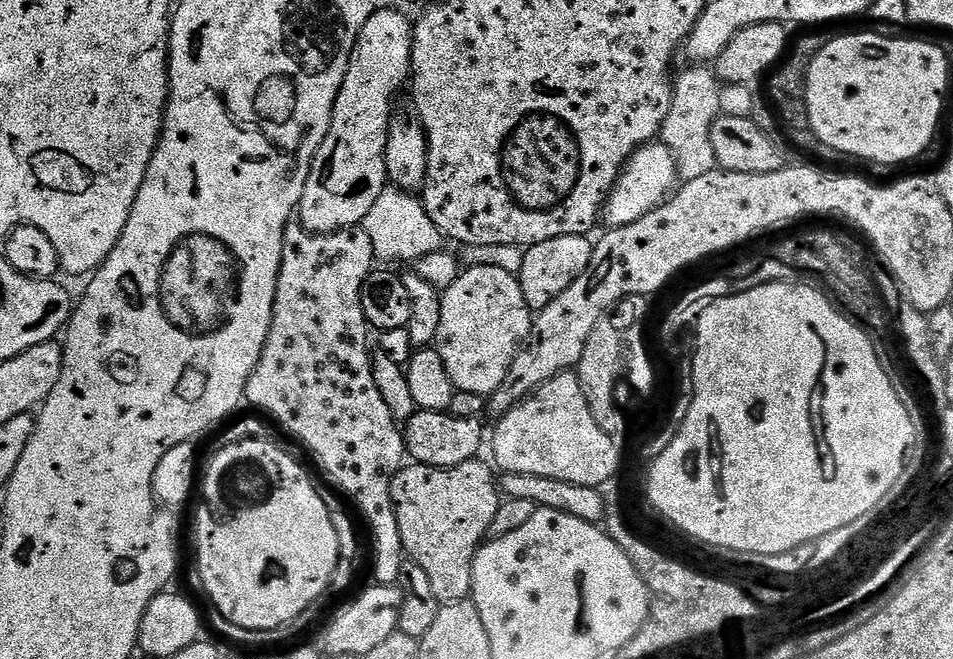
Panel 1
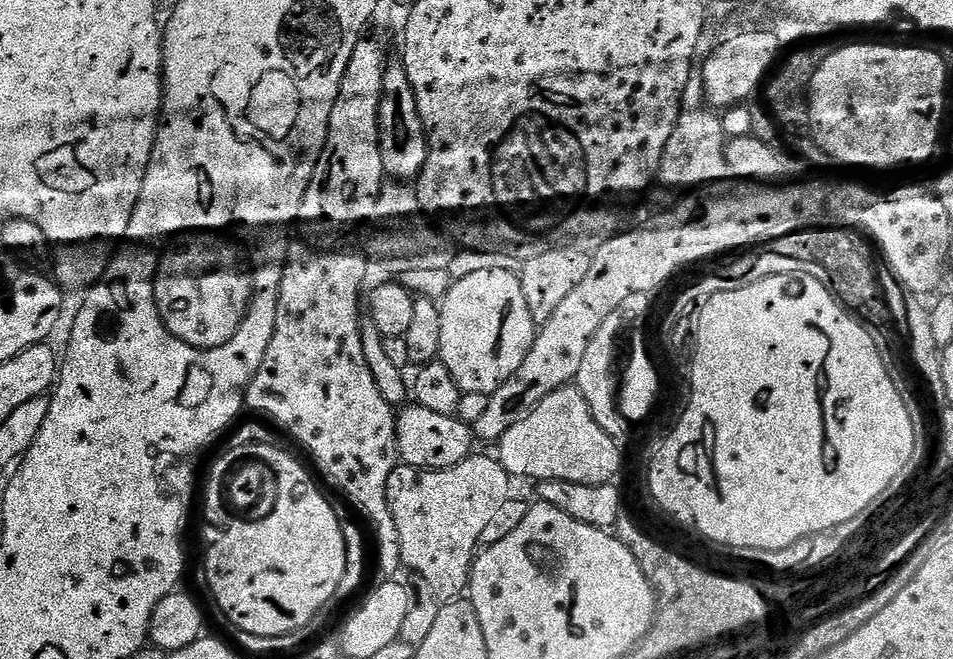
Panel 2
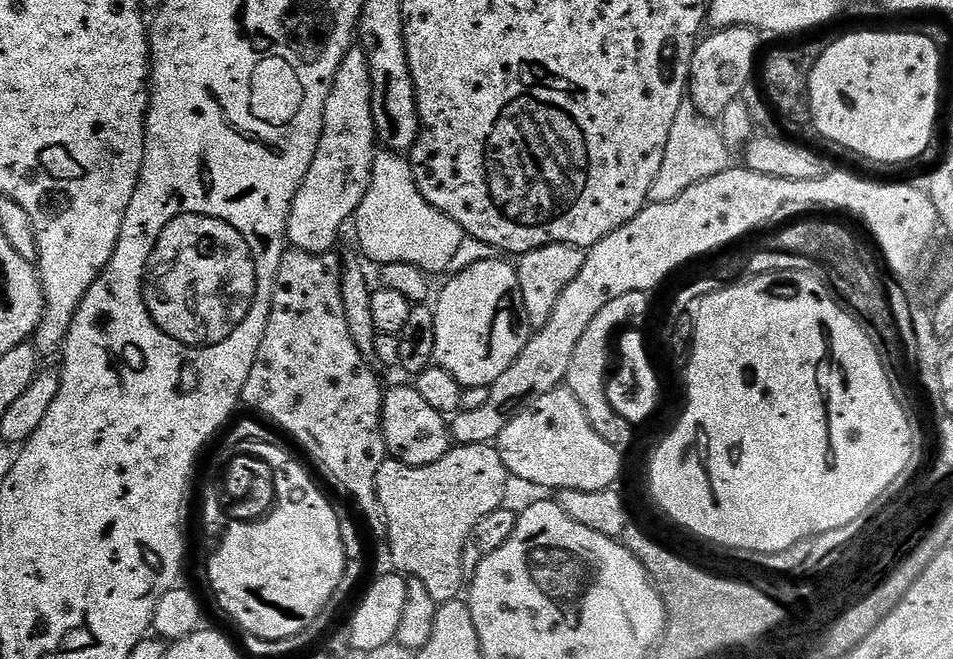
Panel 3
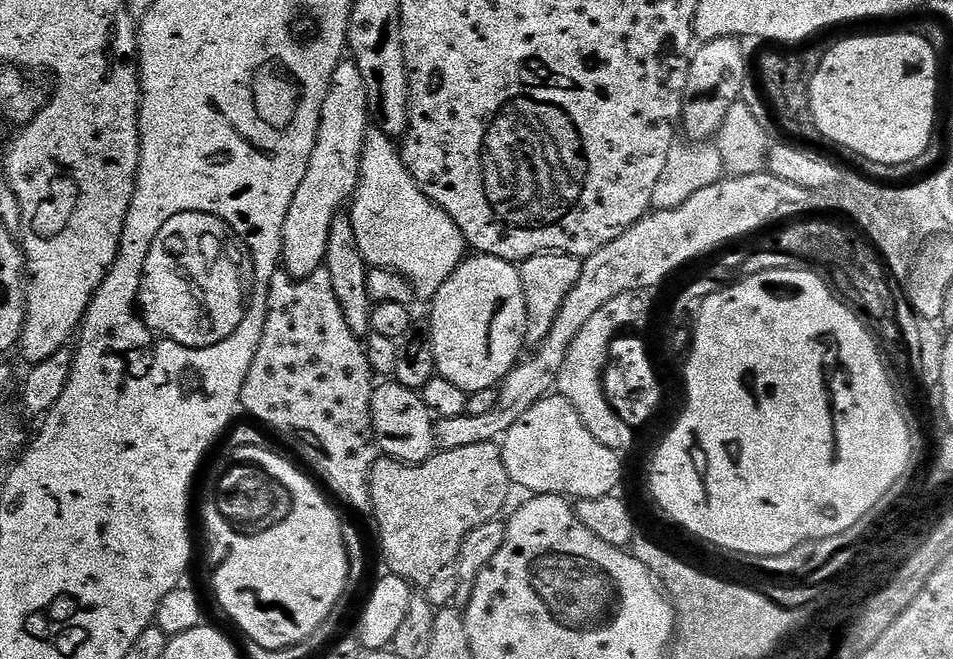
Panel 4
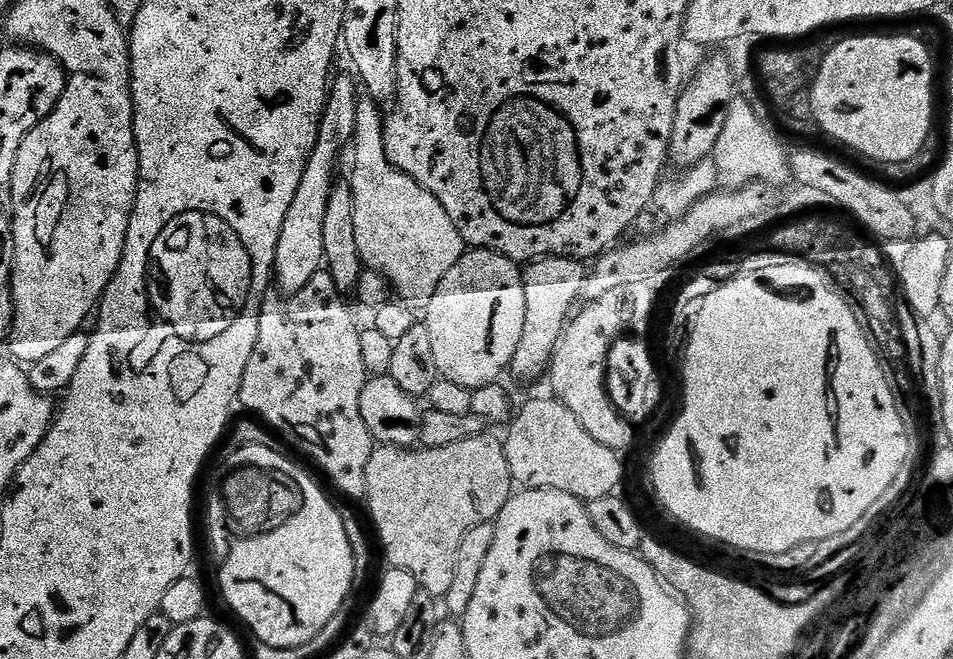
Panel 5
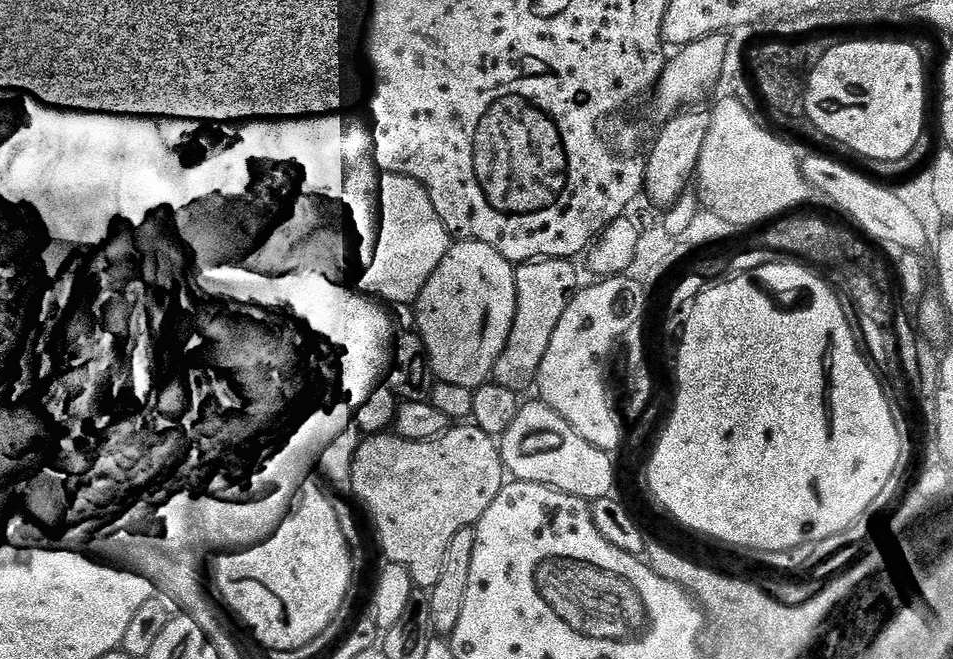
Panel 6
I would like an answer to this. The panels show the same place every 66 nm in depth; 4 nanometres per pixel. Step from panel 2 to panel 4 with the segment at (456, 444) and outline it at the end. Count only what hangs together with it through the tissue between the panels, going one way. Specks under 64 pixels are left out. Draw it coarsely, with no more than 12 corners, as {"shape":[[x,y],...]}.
{"shape":[[417,389],[372,390],[376,447],[403,464],[436,455],[436,420]]}

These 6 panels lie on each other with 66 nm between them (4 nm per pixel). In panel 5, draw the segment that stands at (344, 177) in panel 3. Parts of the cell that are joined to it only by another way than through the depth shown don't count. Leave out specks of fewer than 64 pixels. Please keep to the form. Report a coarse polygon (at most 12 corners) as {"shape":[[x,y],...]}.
{"shape":[[331,81],[320,137],[282,222],[274,280],[302,290],[325,263],[322,224],[356,82]]}

